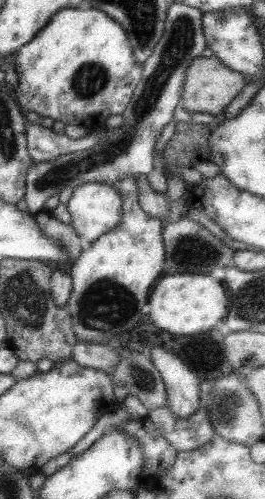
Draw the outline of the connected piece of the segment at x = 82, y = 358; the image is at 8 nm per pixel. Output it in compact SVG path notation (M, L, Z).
M77 342L72 349L72 359L81 367L107 372L118 364L120 355L103 344Z

